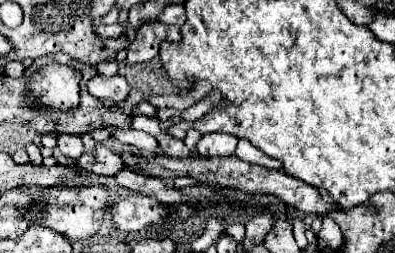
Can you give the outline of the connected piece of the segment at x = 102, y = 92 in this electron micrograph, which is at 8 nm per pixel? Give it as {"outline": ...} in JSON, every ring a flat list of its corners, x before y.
{"outline":[[98,74,88,80,88,92,96,98,110,98,114,102,120,102,128,96,130,86,120,74,116,74,116,76]]}

